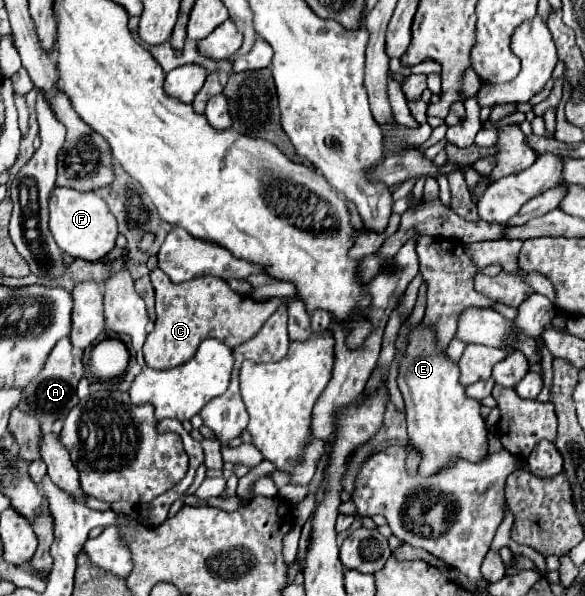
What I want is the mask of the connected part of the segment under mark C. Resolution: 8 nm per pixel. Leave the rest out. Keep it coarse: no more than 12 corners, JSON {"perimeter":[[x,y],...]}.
{"perimeter":[[150,271],[152,369],[194,357],[202,339],[234,349],[282,297],[254,301],[212,275],[174,285]]}

